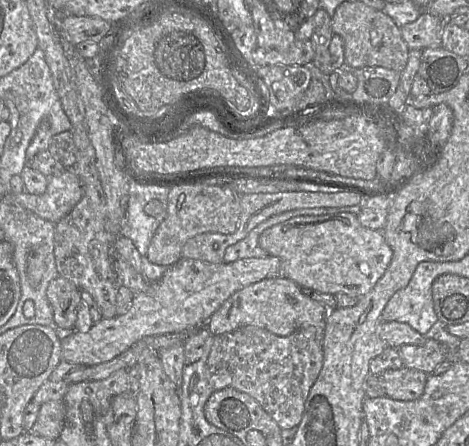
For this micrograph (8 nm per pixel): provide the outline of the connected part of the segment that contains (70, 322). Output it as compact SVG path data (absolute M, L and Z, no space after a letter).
M59 275L50 281L46 296L53 311L54 327L74 328L81 302L80 289Z

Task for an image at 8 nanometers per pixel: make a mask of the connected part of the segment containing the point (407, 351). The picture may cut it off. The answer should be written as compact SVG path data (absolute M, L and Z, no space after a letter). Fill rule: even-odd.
M428 339L424 345L402 345L398 348L403 365L432 374L434 369L449 358L449 348L434 339Z

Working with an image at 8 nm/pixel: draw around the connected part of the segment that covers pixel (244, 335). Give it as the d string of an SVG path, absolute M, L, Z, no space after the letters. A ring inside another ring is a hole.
M245 326L214 336L206 362L206 378L214 391L234 388L251 396L278 424L281 430L297 427L304 404L323 365L322 341L316 339L315 327L299 329L288 336L278 336L265 329Z

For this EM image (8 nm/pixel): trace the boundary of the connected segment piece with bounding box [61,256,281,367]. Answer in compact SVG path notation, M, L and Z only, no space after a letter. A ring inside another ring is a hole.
M275 256L244 258L231 263L210 263L181 257L172 266L166 266L168 269L159 280L150 282L145 291L134 295L132 305L125 314L116 315L113 318L102 318L94 323L87 332L74 331L62 339L61 360L87 367L96 366L111 361L143 338L193 331L205 324L211 315L236 291L265 278L280 275L280 266L281 261Z

